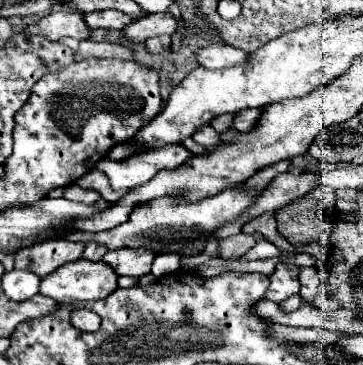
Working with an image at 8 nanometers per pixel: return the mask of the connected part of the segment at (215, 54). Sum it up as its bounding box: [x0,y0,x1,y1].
[196,44,248,70]

